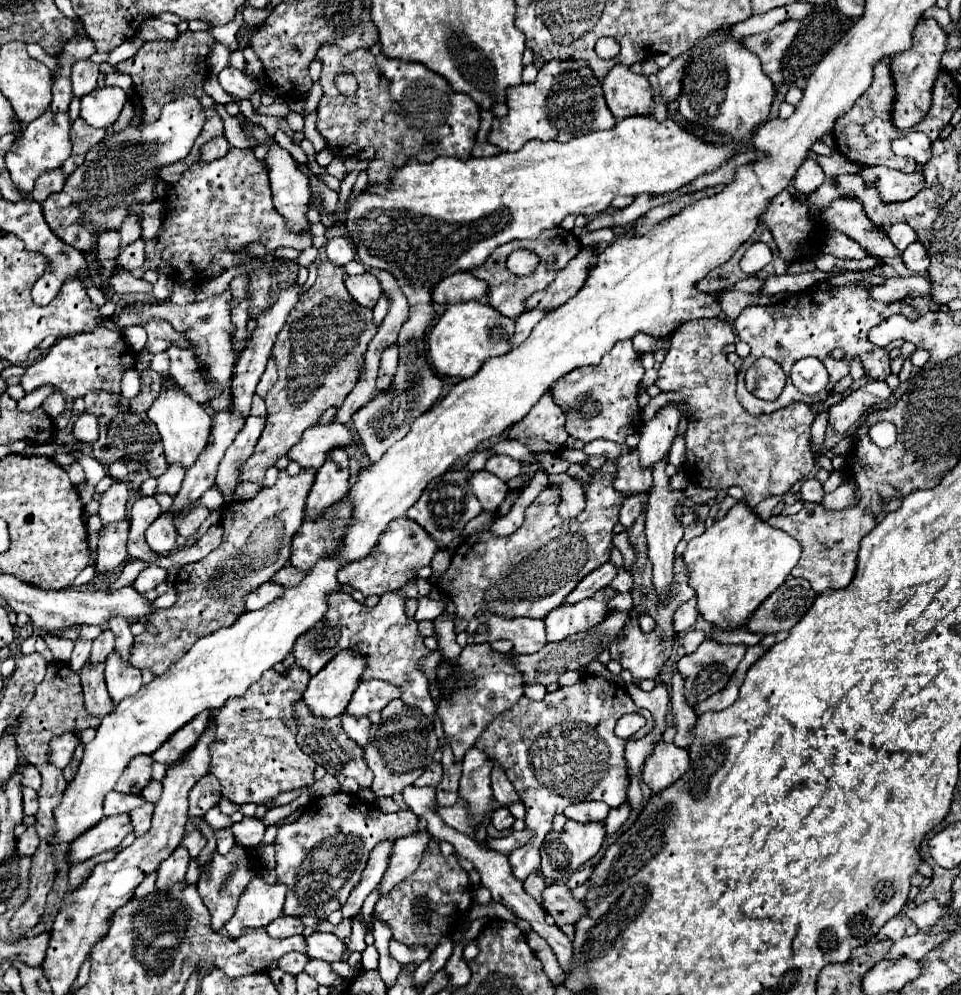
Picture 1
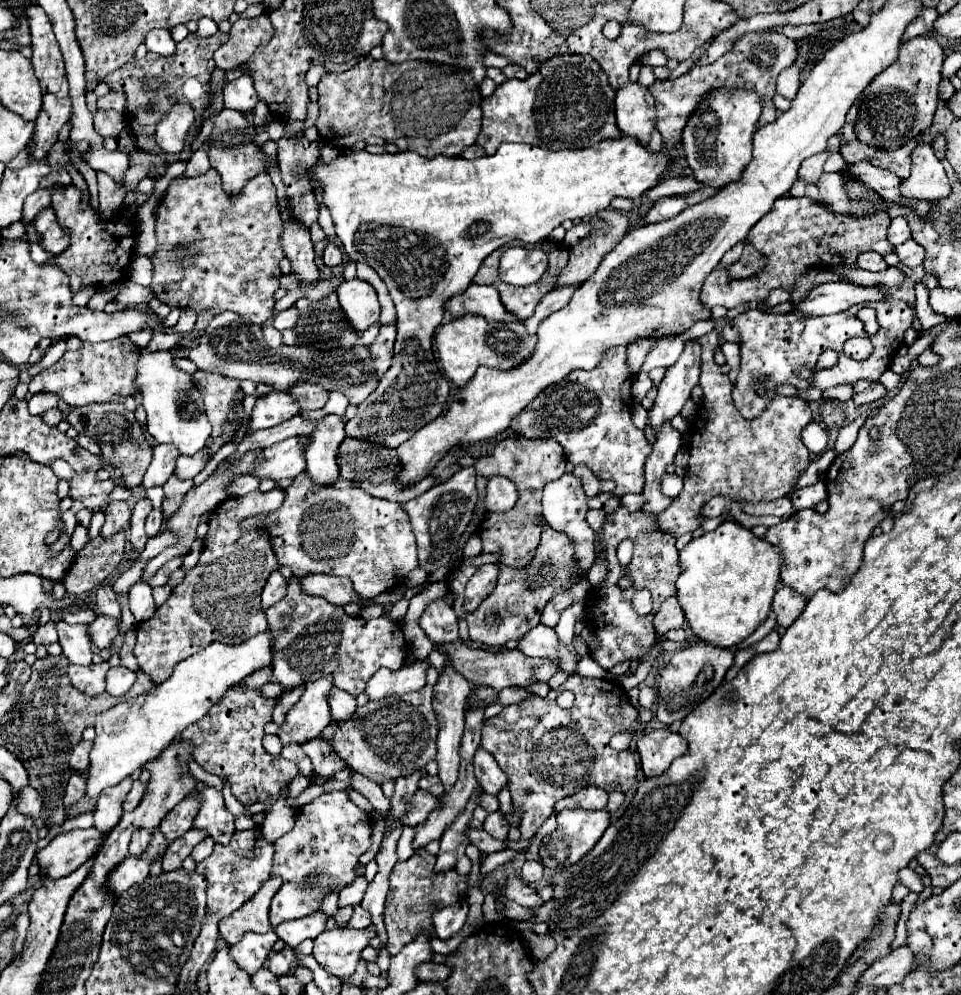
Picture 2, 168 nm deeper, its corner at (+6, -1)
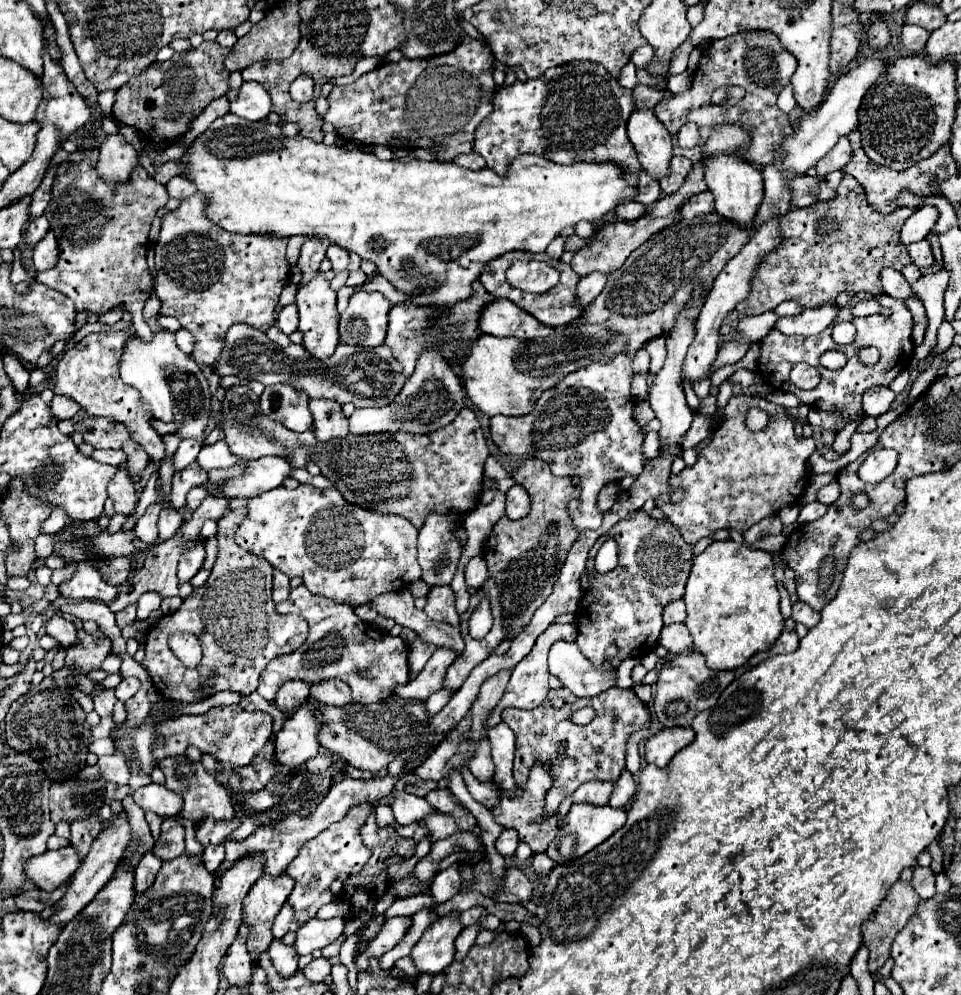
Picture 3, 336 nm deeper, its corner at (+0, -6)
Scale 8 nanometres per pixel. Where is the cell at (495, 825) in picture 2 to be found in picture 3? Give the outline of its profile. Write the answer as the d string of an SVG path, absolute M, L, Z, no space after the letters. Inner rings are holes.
M503 830L503 834L497 838L495 842L495 848L501 856L509 858L515 854L517 850L517 844L519 844L519 838L517 838L517 832L515 830Z

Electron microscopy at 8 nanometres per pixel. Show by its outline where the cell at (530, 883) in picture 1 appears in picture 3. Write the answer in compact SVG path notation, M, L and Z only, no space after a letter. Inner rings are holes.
M535 854L531 862L533 862L533 870L539 878L545 878L549 874L549 870L555 866L555 862L551 858L547 858L545 854Z

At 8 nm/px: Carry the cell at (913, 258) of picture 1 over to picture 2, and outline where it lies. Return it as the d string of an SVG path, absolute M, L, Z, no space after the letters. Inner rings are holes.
M909 239L909 241L905 241L903 245L895 247L895 253L899 255L899 259L901 259L901 263L903 263L905 267L913 269L913 267L917 267L917 265L923 263L925 249L923 249L919 243L915 243L913 239Z

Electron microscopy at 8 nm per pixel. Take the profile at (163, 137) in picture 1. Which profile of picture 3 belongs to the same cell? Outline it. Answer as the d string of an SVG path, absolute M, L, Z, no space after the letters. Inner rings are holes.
M49 230L47 236L35 246L33 250L33 270L35 272L43 272L43 270L49 270L57 264L57 258L59 258L59 250L57 250L57 240L55 240L55 234Z

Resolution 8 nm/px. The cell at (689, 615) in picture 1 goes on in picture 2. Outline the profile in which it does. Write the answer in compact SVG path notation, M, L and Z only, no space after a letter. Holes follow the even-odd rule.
M669 597L667 601L663 601L663 605L657 611L653 623L655 623L655 629L661 635L671 631L671 629L681 629L685 625L685 615L681 611L681 605L679 605L677 597Z

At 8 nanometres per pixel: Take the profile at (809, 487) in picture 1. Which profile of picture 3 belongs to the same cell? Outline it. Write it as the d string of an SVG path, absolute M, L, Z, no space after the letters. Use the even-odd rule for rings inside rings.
M833 480L831 484L827 484L827 486L823 486L823 488L819 490L817 500L819 500L821 504L825 504L825 506L831 506L831 504L839 498L839 494L841 494L839 484L837 484L837 480Z

